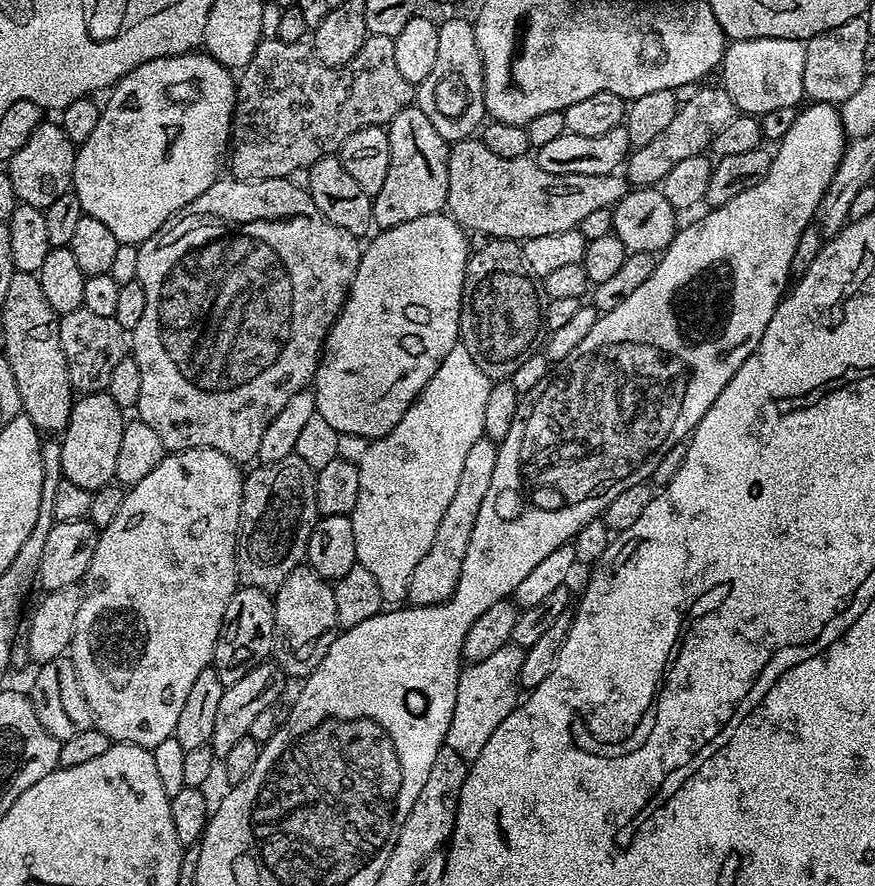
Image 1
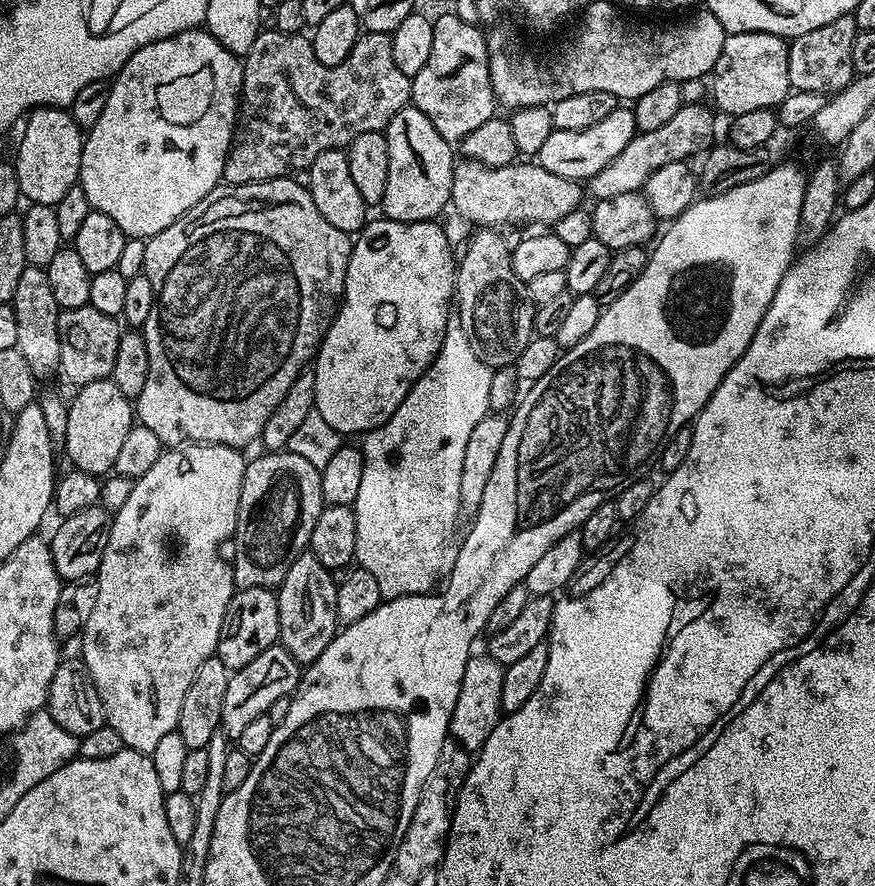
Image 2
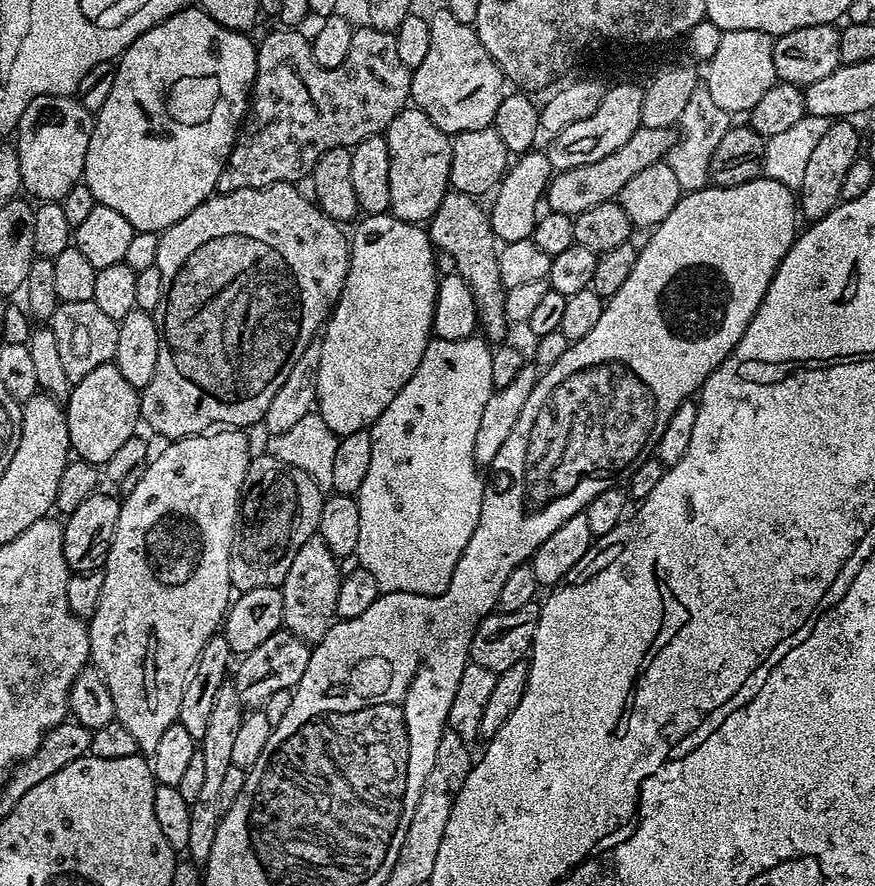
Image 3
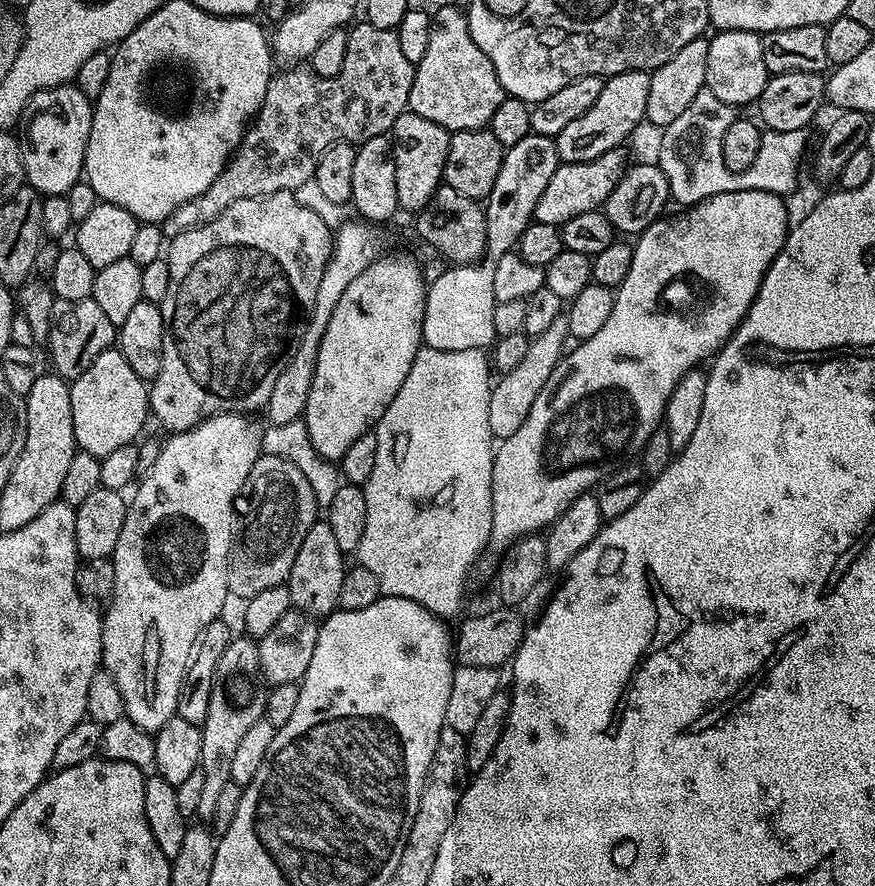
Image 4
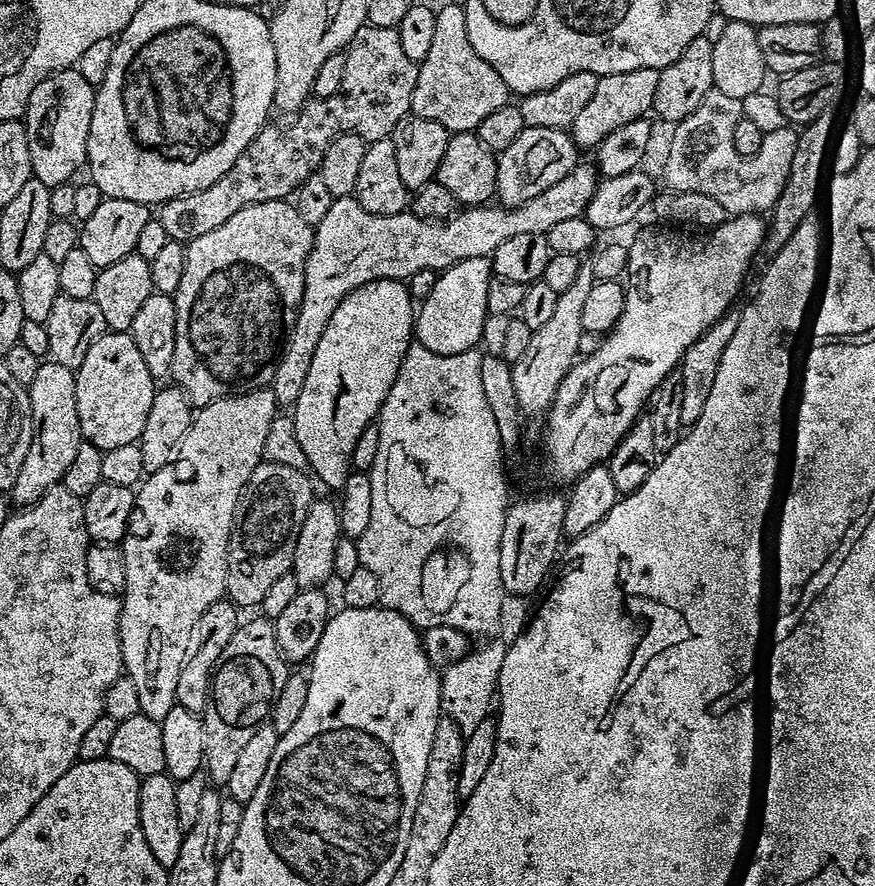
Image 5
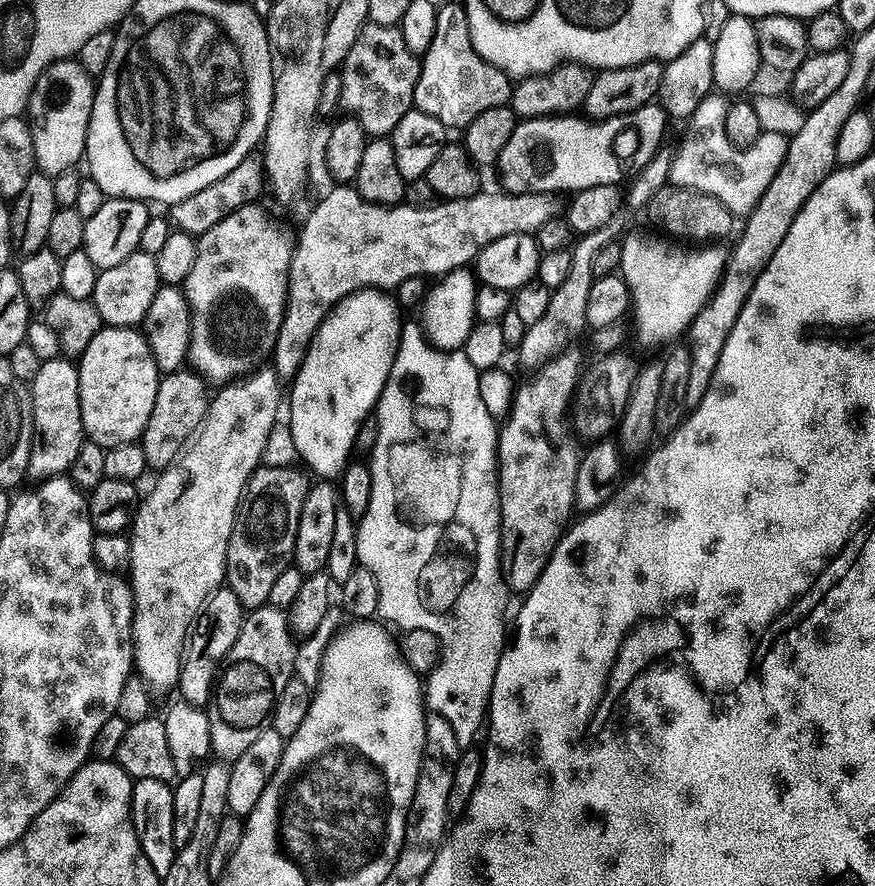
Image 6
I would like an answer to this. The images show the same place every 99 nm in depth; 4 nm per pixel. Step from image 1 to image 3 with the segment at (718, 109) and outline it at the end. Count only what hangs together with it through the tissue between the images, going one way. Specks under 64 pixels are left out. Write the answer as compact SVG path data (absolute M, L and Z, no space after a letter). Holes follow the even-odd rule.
M641 126L626 142L626 146L618 146L614 154L606 154L606 158L598 158L598 162L590 162L586 166L578 166L574 170L556 172L548 181L546 189L546 204L549 209L558 214L566 214L575 218L590 206L598 206L607 200L616 200L622 186L634 178L646 166L661 163L667 157L668 151L678 139L675 127L670 128L645 128Z

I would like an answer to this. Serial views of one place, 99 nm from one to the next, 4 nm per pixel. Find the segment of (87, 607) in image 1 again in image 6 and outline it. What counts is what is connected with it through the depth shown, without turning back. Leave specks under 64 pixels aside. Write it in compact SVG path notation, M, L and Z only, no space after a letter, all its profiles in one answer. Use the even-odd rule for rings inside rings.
M265 366L265 368L257 367L247 378L241 379L239 382L229 382L219 389L220 392L211 397L208 402L208 412L205 414L204 422L200 425L199 431L196 432L194 439L187 445L186 451L179 457L171 467L165 468L156 476L156 485L149 490L141 499L140 506L136 510L136 516L132 519L130 529L130 583L132 585L132 602L134 611L132 613L132 659L134 661L135 671L143 678L149 686L149 689L156 688L172 688L177 687L180 679L180 662L184 659L184 649L186 641L192 631L192 625L196 623L196 616L200 612L205 602L210 598L210 594L216 591L225 583L226 577L226 550L230 542L230 534L232 527L236 521L236 507L240 505L240 498L244 494L244 487L248 485L248 480L252 477L252 473L261 467L260 458L262 450L266 446L266 438L270 436L270 430L278 422L276 411L281 411L282 396L280 400L280 387L282 381L276 374L275 368Z

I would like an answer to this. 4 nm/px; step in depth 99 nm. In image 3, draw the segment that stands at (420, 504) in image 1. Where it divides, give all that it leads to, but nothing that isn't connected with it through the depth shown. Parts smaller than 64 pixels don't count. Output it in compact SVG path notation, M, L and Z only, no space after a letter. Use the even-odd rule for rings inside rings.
M476 334L465 340L429 339L410 382L402 386L398 398L370 426L370 471L355 495L358 502L355 559L359 567L374 574L381 593L442 595L454 574L454 566L458 566L458 558L462 558L462 550L466 550L474 534L474 526L478 526L486 480L474 458L474 438L478 435L478 422L482 422L482 410L494 391L490 378L493 349L487 346Z

